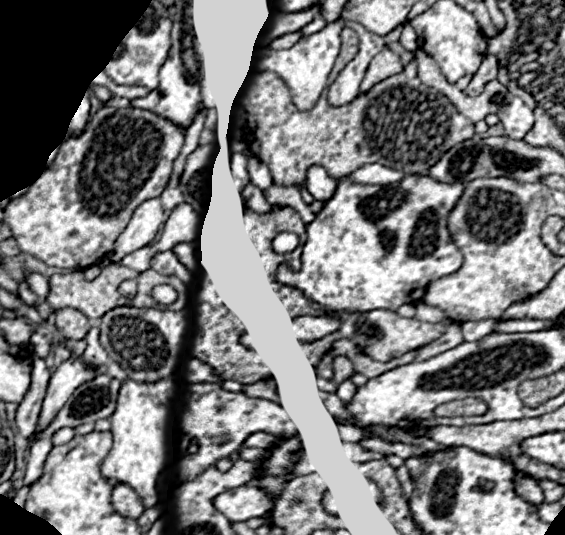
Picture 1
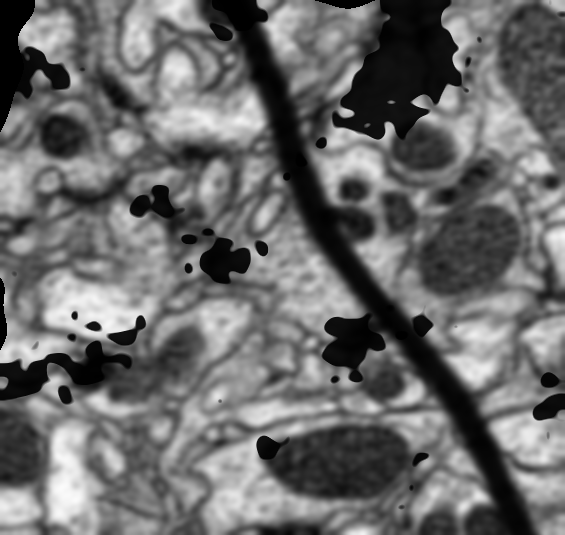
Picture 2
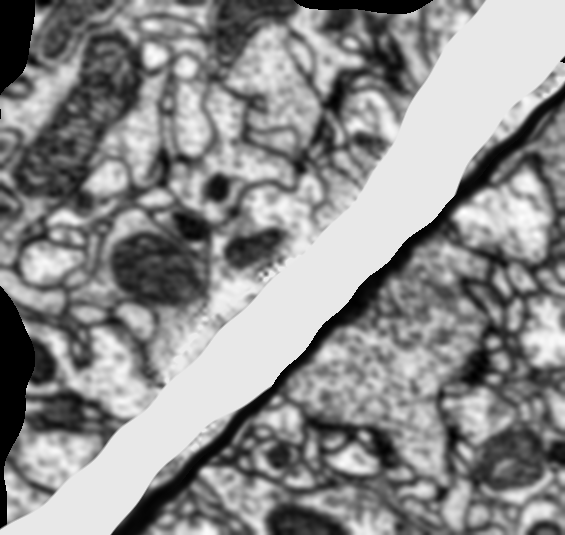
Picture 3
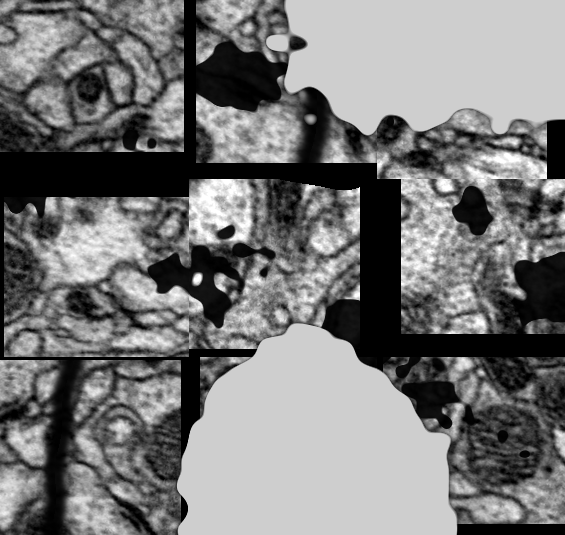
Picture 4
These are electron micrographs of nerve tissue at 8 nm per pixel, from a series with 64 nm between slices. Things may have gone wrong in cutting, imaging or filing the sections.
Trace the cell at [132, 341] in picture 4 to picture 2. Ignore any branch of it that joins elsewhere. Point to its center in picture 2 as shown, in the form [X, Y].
[129, 393]

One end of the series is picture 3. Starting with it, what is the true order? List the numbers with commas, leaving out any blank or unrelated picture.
3, 2, 1, 4

